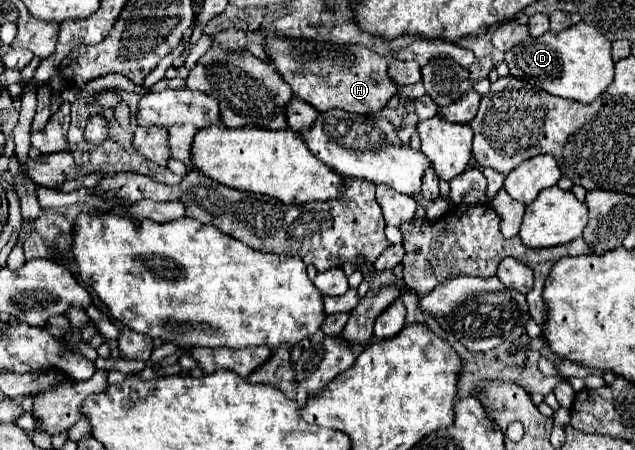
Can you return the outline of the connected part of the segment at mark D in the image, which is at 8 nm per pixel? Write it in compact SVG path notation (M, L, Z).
M580 21L560 33L544 33L530 37L506 53L510 75L524 79L552 95L574 99L580 103L594 101L614 79L614 61L610 57L610 41L592 25Z

